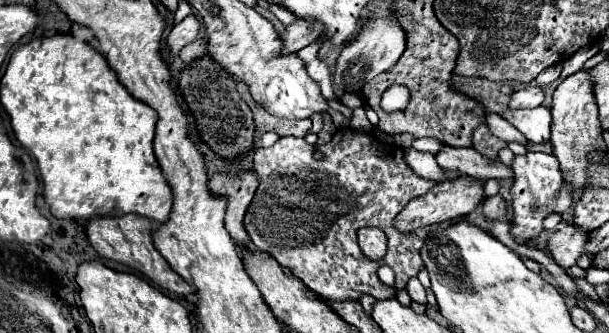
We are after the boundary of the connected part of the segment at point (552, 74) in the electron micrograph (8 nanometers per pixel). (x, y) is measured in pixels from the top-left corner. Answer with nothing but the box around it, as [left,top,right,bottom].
[536,65,560,85]

